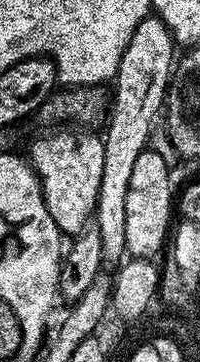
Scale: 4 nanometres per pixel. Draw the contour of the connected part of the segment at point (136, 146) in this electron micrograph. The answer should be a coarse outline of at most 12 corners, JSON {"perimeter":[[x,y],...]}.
{"perimeter":[[137,25],[113,80],[93,216],[103,262],[127,255],[125,197],[164,110],[177,44]]}

